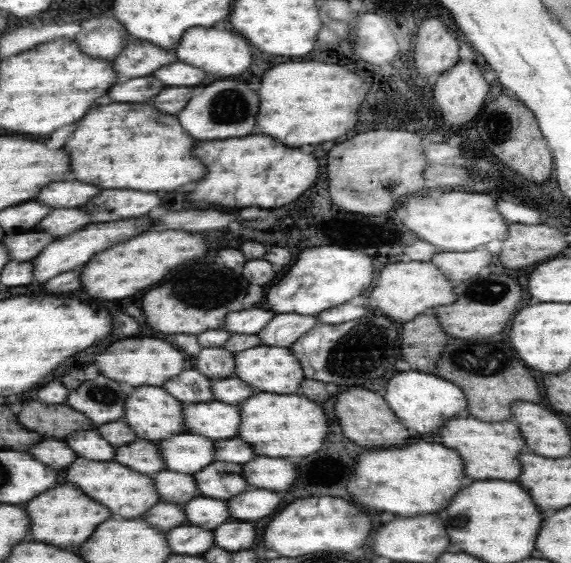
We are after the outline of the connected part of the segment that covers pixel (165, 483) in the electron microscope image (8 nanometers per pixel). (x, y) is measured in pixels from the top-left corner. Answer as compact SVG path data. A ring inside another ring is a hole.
M166 468L162 474L154 473L154 484L162 501L184 505L198 495L195 478L190 474L182 474Z

